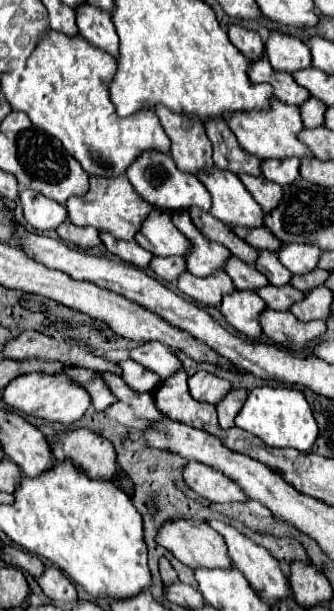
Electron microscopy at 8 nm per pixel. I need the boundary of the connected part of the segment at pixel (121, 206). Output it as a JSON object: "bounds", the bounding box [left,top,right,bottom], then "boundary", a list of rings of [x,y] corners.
{"bounds":[65,175,155,241],"boundary":[[[119,175],[117,179],[97,179],[89,177],[89,191],[83,199],[69,199],[65,205],[69,211],[69,221],[77,227],[95,227],[97,231],[107,231],[117,239],[133,241],[135,235],[141,231],[143,221],[155,209],[147,203],[129,183],[127,175]]]}

